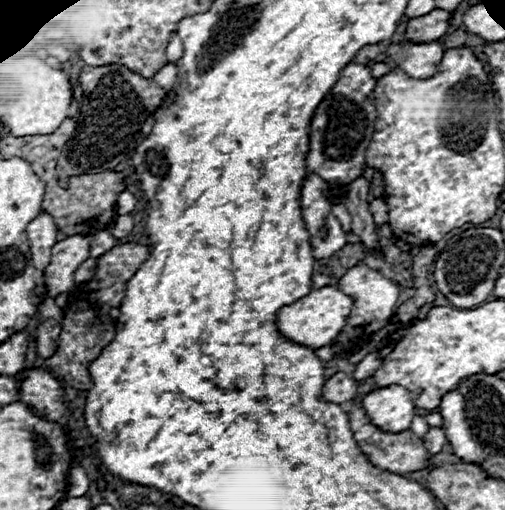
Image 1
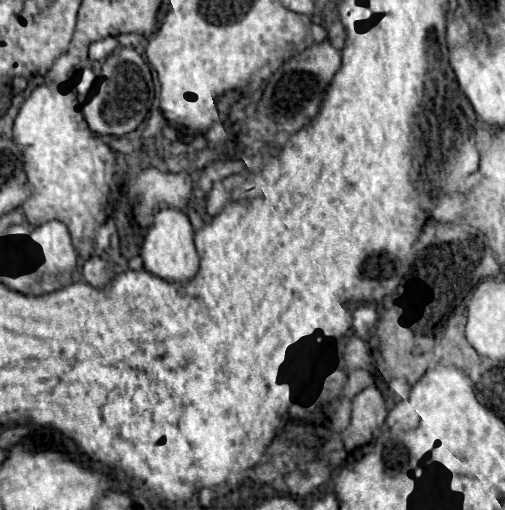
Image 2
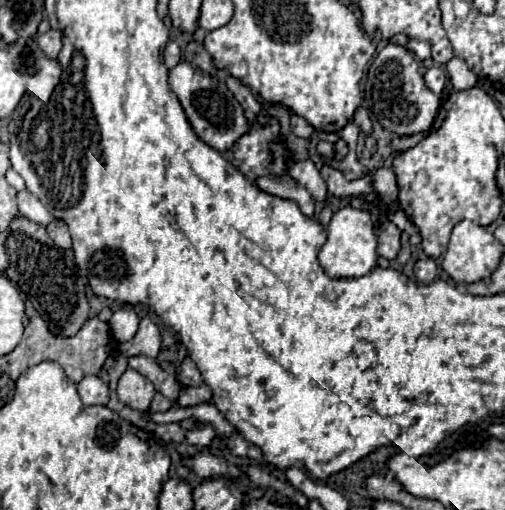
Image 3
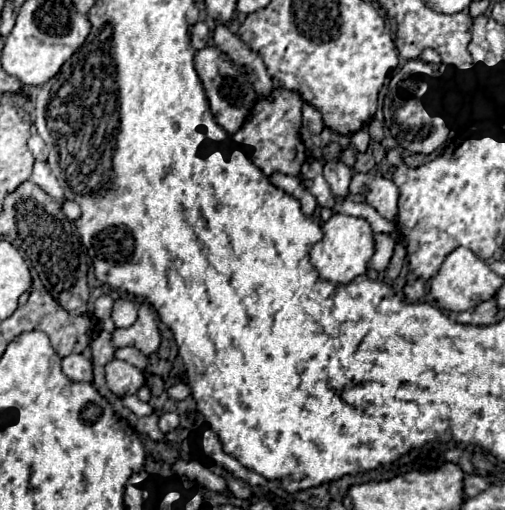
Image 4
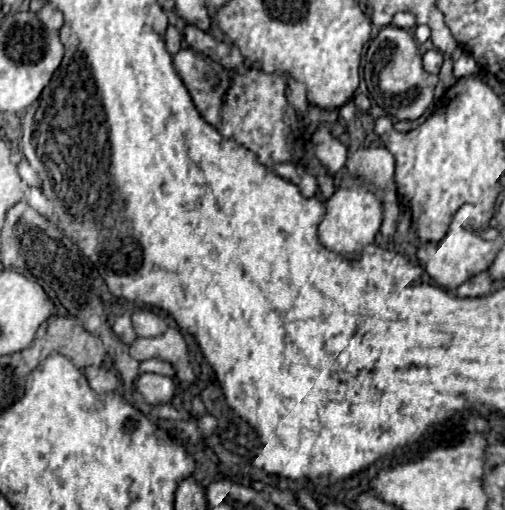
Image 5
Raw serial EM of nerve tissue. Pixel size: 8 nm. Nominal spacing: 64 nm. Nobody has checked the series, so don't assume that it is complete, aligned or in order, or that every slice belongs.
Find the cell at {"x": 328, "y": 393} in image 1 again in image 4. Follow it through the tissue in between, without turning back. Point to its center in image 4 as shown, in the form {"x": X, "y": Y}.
{"x": 413, "y": 291}

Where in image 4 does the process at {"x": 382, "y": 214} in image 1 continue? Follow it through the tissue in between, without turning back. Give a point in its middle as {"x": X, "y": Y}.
{"x": 310, "y": 117}

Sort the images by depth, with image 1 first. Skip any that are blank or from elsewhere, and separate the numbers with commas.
1, 2, 3, 4, 5

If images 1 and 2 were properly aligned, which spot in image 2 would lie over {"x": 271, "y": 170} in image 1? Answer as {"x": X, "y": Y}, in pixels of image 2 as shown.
{"x": 303, "y": 180}

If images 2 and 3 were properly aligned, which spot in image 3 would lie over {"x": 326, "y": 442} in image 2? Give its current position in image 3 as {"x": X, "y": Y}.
{"x": 175, "y": 424}

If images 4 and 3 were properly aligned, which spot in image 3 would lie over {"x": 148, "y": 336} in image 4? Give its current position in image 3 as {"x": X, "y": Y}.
{"x": 154, "y": 343}

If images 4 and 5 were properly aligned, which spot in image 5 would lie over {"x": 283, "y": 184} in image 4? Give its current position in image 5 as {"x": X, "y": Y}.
{"x": 279, "y": 171}

